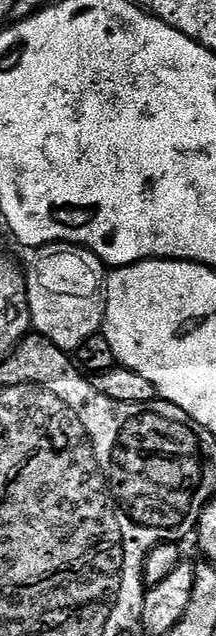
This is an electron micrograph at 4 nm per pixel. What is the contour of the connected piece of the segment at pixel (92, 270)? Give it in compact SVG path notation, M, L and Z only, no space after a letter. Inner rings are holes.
M48 244L35 249L31 256L32 261L26 264L26 275L32 328L62 351L75 354L86 338L97 335L104 327L106 265L89 248L81 248L78 244Z

